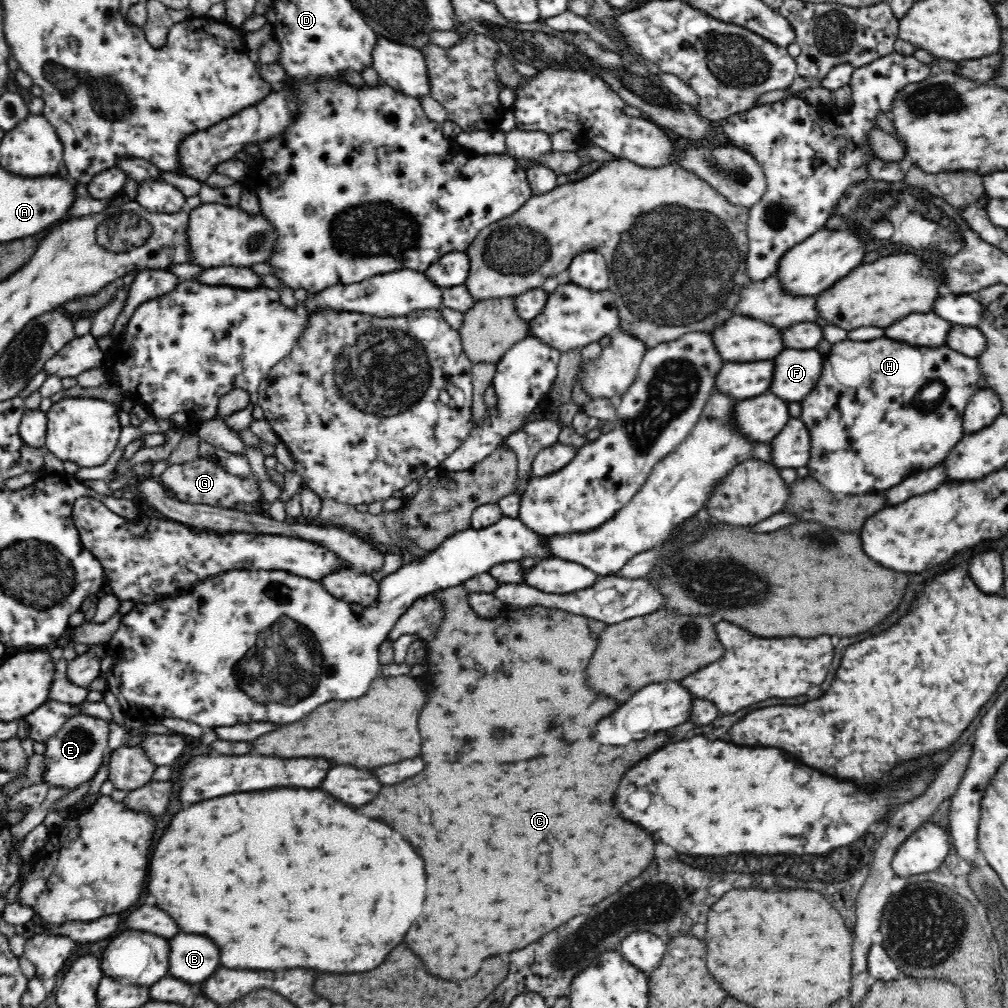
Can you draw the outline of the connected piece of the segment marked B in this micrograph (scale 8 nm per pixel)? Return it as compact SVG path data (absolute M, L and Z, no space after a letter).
M178 934L170 946L170 970L176 978L196 984L208 980L220 968L220 948L206 936Z

